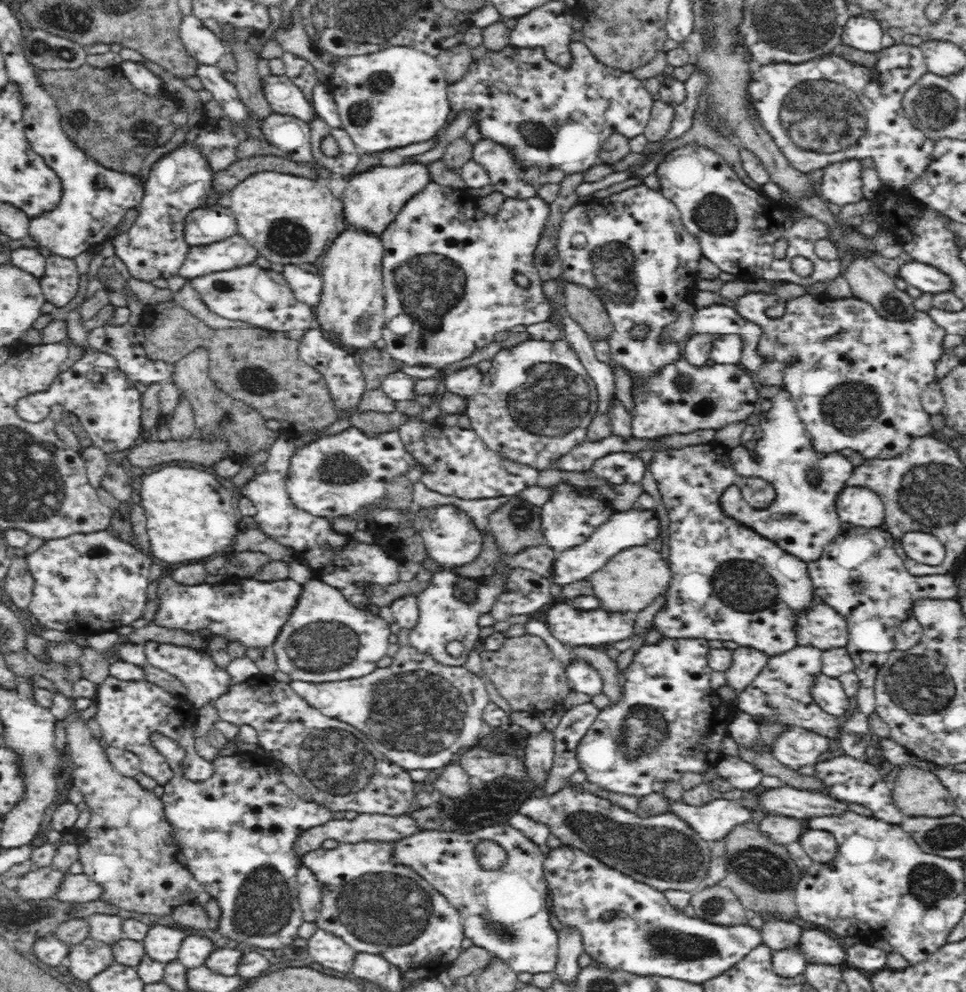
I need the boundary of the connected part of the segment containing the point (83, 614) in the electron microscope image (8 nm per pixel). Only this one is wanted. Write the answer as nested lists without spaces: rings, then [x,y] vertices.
[[[100,531],[88,534],[75,533],[72,534],[72,536],[58,538],[58,540],[53,539],[46,541],[39,550],[32,552],[32,554],[26,556],[26,558],[28,560],[32,576],[36,579],[36,588],[34,588],[32,601],[27,609],[34,614],[43,626],[46,626],[50,630],[89,635],[95,634],[96,632],[114,631],[118,628],[122,628],[122,626],[128,626],[132,623],[136,623],[137,620],[145,618],[145,616],[148,615],[146,607],[149,607],[150,598],[148,598],[147,588],[150,586],[150,568],[153,560],[150,560],[148,556],[144,556],[140,550],[132,548],[130,544],[126,544],[126,542],[122,542],[122,540],[114,538],[114,536],[110,536],[108,532]]]

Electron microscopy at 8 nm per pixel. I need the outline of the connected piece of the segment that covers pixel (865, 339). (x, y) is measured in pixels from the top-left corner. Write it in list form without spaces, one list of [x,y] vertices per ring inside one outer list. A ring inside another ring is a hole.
[[[750,293],[737,298],[733,307],[740,320],[746,320],[749,325],[757,325],[764,330],[764,336],[756,346],[756,352],[758,353],[758,357],[760,357],[761,364],[780,362],[780,364],[784,365],[784,390],[791,394],[792,400],[797,406],[798,414],[804,423],[807,436],[810,439],[810,448],[814,451],[814,456],[817,460],[822,460],[822,458],[830,455],[836,455],[844,448],[852,448],[852,450],[860,452],[865,458],[895,459],[909,450],[914,439],[936,433],[932,429],[931,414],[925,411],[921,403],[921,394],[930,383],[934,383],[938,379],[937,366],[940,356],[944,352],[942,339],[945,336],[945,331],[938,324],[934,323],[933,317],[928,312],[918,311],[913,318],[914,320],[910,320],[910,322],[889,322],[888,320],[884,320],[869,302],[854,296],[845,299],[829,299],[806,293],[797,298],[786,300],[783,316],[777,318],[768,317],[766,310],[776,306],[778,300],[780,300],[780,296],[776,295],[776,293]]]

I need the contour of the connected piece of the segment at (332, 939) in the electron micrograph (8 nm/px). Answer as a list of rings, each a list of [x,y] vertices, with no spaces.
[[[319,928],[304,942],[302,948],[310,950],[310,956],[322,966],[336,972],[350,972],[357,952],[340,937]]]

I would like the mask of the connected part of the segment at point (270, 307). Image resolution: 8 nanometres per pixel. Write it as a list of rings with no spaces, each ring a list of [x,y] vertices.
[[[258,265],[202,275],[193,280],[193,285],[200,291],[208,310],[228,320],[251,323],[255,327],[274,331],[277,335],[319,326],[314,308],[295,297],[286,279],[276,271],[264,271]]]

